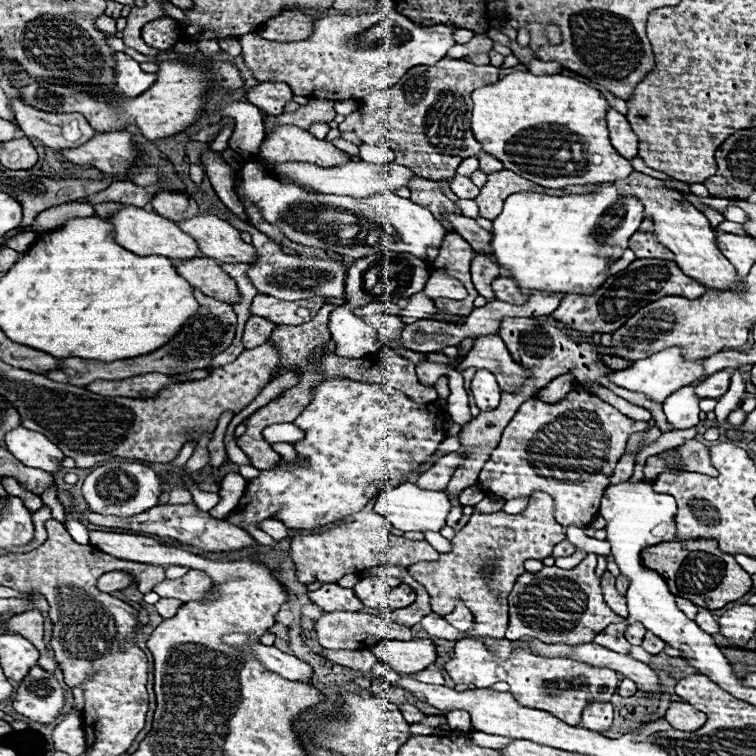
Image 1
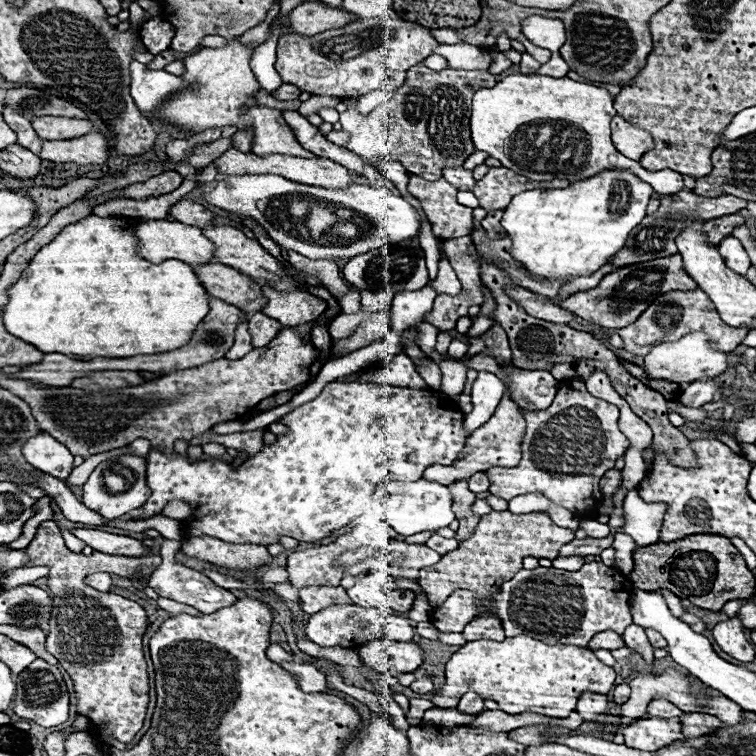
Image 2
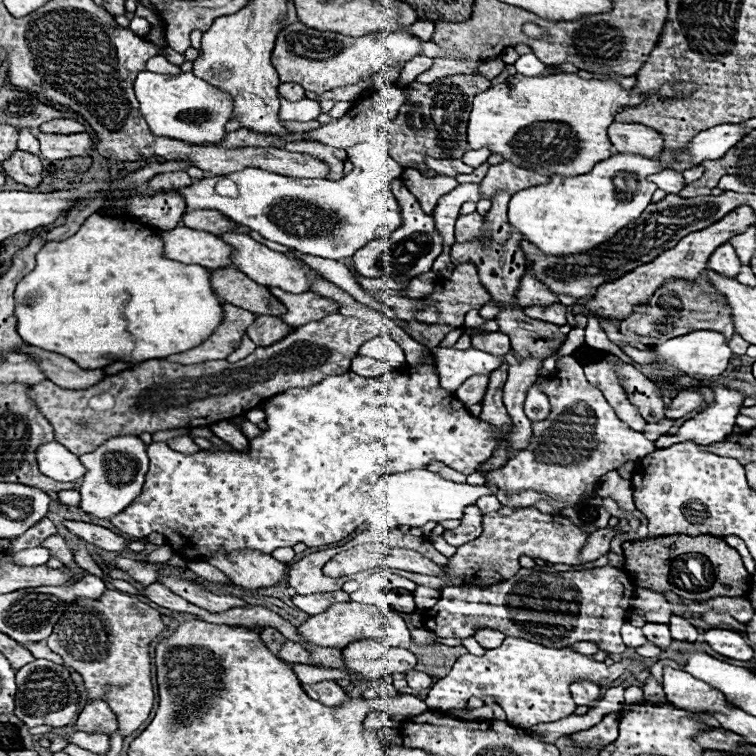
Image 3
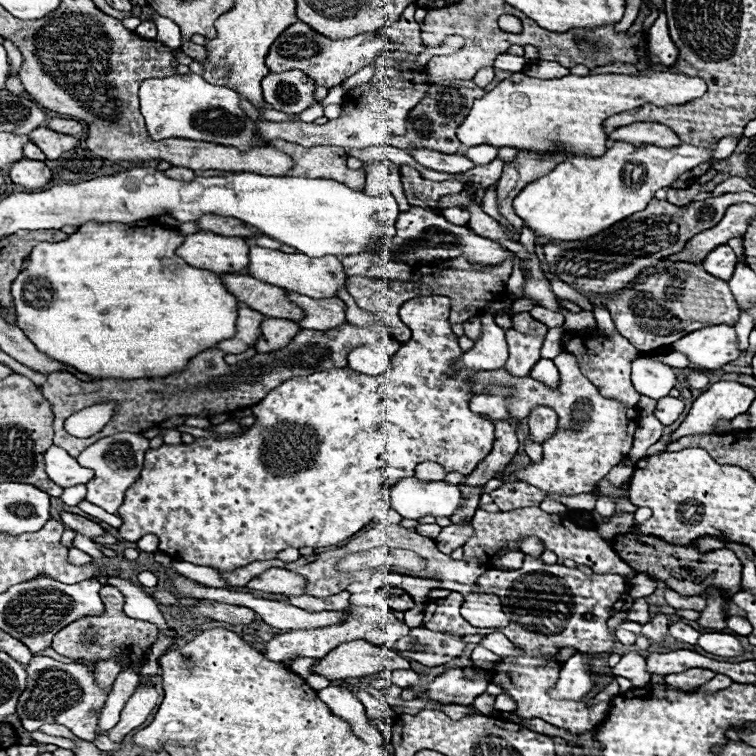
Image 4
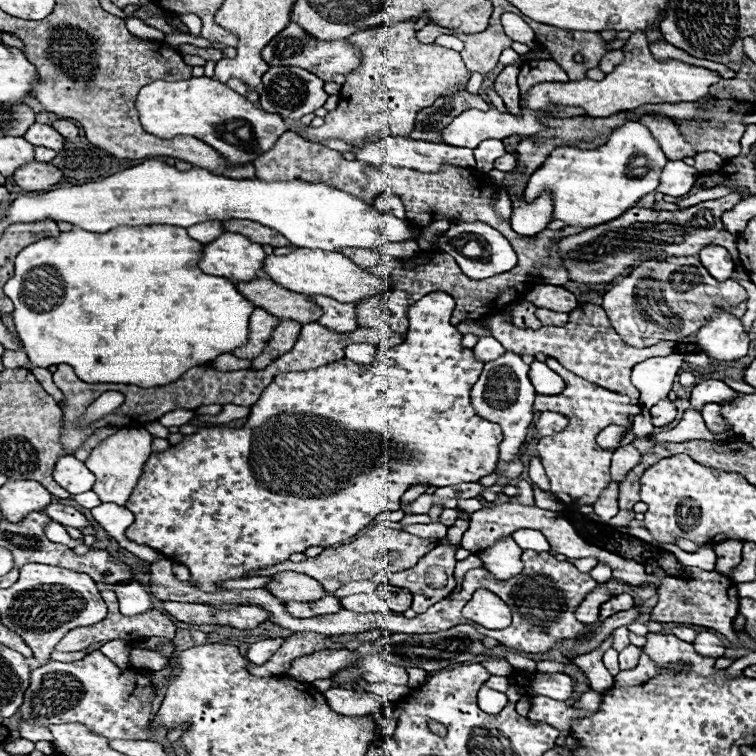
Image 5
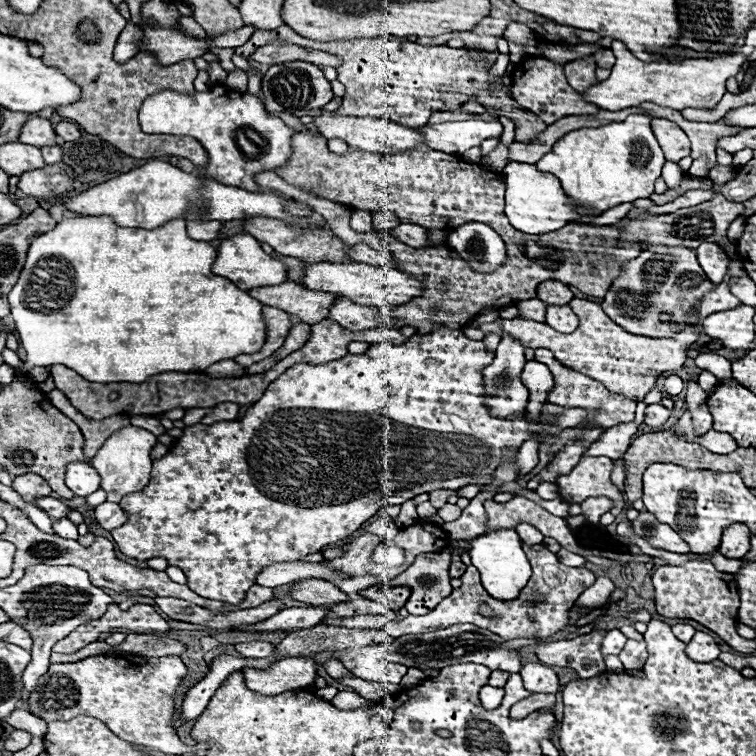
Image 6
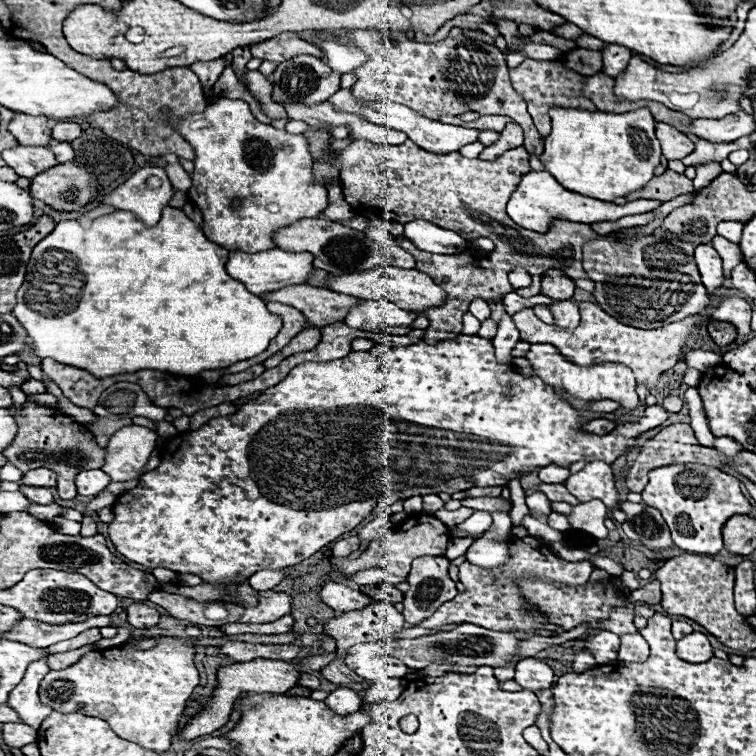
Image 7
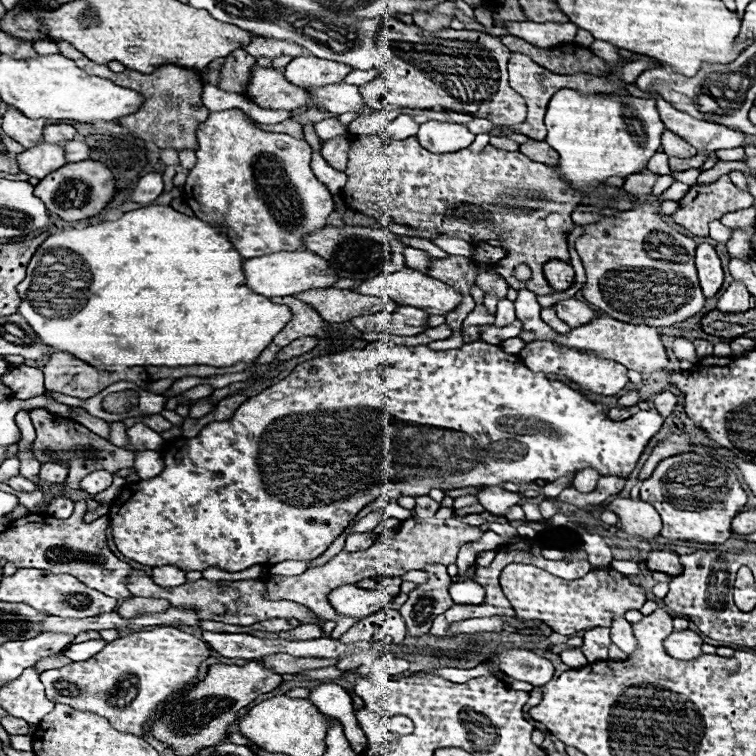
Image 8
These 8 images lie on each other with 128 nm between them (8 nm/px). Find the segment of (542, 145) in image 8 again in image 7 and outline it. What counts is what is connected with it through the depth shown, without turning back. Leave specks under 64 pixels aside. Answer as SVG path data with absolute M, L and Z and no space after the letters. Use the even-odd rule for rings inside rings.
M358 30L342 38L334 38L340 44L354 42L368 60L354 68L356 84L352 94L362 102L392 100L404 104L426 118L438 120L440 116L458 116L464 112L498 114L508 116L524 128L524 146L530 154L542 154L540 134L534 126L532 116L526 110L526 102L510 86L506 60L496 46L466 36L446 38L434 44L420 44L408 40L404 34L378 34L376 30Z

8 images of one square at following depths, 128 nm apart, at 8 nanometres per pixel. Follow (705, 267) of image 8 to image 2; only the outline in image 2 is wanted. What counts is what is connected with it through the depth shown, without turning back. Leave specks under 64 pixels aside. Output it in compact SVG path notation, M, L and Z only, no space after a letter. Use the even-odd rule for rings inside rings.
M728 236L724 238L720 244L718 244L718 252L722 254L724 262L736 272L736 274L746 274L748 272L748 266L750 266L750 260L748 260L748 254L744 250L744 246L740 244L738 238L734 236Z

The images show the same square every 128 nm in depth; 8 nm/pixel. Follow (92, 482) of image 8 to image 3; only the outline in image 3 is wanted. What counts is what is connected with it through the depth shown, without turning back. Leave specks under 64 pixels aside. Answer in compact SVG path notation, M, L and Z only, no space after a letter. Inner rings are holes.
M44 442L36 450L36 460L40 472L58 482L76 482L86 474L78 456L70 454L60 442Z

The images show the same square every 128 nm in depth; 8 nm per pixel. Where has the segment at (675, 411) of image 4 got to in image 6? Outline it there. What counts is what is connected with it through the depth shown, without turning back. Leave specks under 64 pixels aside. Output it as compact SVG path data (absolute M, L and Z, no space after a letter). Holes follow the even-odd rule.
M650 404L650 406L646 408L646 418L644 418L644 422L646 422L648 426L662 426L668 418L670 418L670 410L668 410L666 406L662 406L662 404Z

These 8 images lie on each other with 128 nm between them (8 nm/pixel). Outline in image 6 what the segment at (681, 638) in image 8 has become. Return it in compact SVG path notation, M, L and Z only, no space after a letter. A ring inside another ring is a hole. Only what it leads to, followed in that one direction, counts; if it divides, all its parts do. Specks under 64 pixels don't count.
M696 632L686 646L686 654L690 654L690 658L694 658L696 662L712 662L720 656L720 648L712 636L704 632Z

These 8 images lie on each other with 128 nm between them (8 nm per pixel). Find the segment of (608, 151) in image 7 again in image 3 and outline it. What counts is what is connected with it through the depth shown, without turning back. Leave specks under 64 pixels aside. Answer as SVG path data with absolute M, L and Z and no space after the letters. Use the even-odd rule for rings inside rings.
M744 122L714 126L714 128L698 134L690 142L690 146L680 154L678 166L670 166L670 168L676 172L684 172L692 166L698 166L704 160L718 160L732 146L736 146L744 136L746 136ZM614 154L608 160L598 162L598 166L594 166L588 174L580 174L572 178L552 176L548 184L524 188L510 198L508 224L514 226L524 240L532 242L546 256L576 256L576 254L588 252L608 242L612 236L618 234L618 230L634 222L646 210L656 190L656 186L646 178L650 174L656 174L658 170L664 170L664 166L658 166L658 156L642 158L634 154Z

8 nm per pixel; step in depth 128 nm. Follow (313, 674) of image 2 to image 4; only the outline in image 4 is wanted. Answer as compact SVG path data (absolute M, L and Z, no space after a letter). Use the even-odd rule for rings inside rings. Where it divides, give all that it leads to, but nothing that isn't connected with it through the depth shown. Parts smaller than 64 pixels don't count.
M328 686L324 690L318 690L318 698L340 718L348 718L348 722L352 724L354 734L358 734L364 742L376 742L382 744L382 736L380 732L368 724L366 712L362 702L346 688L342 686Z

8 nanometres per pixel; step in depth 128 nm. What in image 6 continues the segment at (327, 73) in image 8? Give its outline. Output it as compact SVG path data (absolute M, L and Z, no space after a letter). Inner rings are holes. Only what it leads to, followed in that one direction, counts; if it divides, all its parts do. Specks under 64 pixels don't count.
M286 62L282 66L270 66L262 76L262 94L268 112L288 112L292 116L302 116L308 110L326 106L334 94L330 82L324 78L318 66L310 66L308 62Z

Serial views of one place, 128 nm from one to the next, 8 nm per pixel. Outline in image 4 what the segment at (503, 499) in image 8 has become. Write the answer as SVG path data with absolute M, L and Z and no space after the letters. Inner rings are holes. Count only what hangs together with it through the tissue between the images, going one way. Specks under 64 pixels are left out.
M510 552L510 554L504 554L502 558L500 558L500 568L506 568L506 570L516 570L516 568L520 568L522 566L522 562L524 562L524 552Z

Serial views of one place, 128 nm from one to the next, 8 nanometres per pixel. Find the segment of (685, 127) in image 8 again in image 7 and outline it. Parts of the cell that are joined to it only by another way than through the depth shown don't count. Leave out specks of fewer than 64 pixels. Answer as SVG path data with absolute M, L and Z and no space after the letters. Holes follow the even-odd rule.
M728 114L720 120L692 120L692 132L710 142L734 142L740 136L752 134L752 120L748 114Z

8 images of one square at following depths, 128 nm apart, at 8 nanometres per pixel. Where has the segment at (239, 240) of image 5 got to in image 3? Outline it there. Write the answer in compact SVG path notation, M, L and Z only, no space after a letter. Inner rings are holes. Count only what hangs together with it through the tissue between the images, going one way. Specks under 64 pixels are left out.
M176 226L172 230L158 230L158 236L164 242L164 258L200 264L208 270L230 266L230 246L214 234Z

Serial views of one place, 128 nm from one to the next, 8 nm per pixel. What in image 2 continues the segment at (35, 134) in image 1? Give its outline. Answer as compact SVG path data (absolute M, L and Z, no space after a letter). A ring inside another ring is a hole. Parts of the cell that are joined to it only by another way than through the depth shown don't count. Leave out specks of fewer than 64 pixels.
M40 116L40 118L34 118L30 124L42 140L72 140L92 132L92 122L82 118Z

